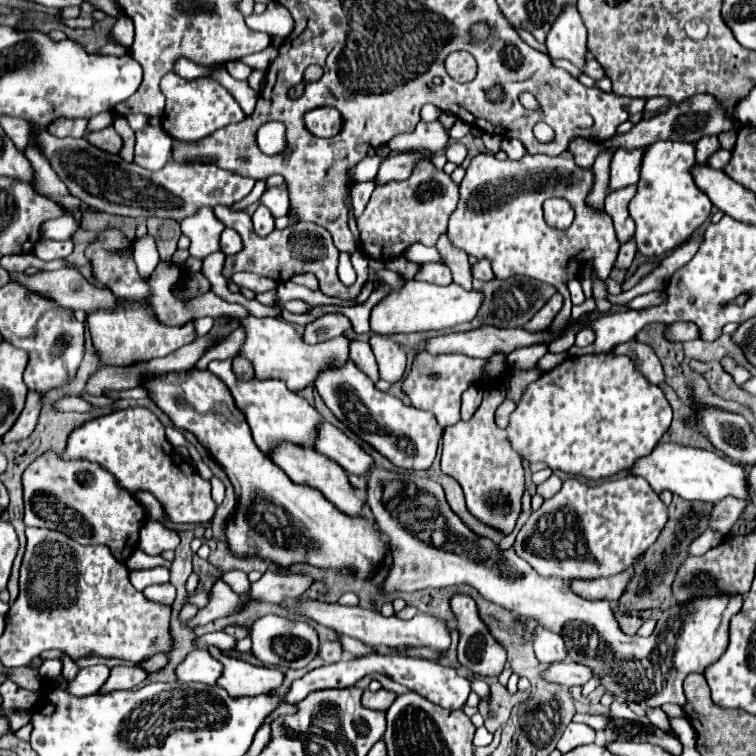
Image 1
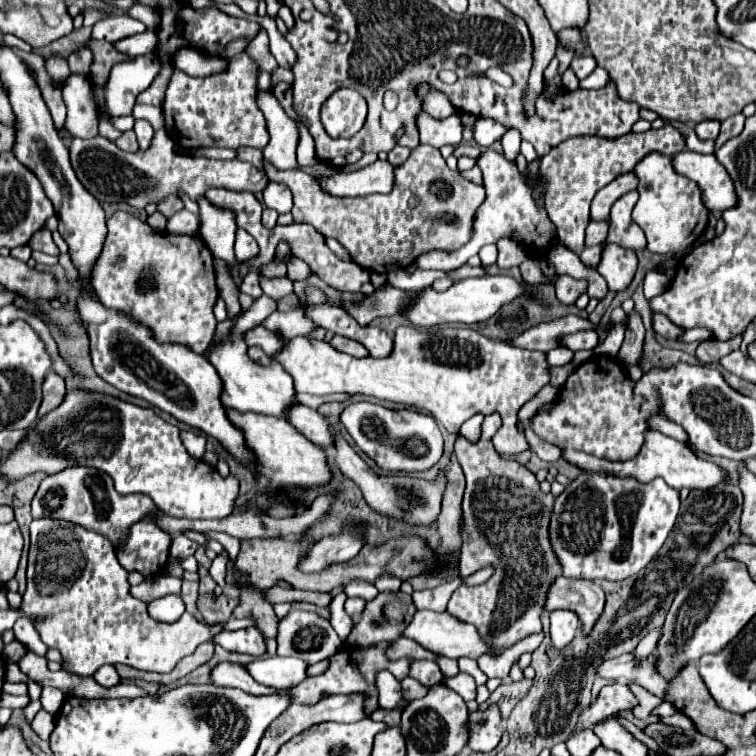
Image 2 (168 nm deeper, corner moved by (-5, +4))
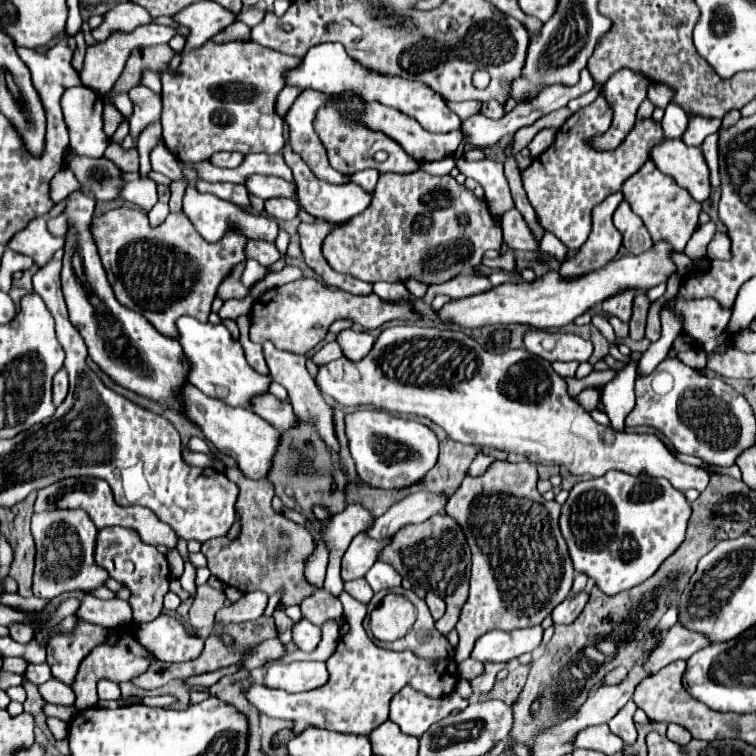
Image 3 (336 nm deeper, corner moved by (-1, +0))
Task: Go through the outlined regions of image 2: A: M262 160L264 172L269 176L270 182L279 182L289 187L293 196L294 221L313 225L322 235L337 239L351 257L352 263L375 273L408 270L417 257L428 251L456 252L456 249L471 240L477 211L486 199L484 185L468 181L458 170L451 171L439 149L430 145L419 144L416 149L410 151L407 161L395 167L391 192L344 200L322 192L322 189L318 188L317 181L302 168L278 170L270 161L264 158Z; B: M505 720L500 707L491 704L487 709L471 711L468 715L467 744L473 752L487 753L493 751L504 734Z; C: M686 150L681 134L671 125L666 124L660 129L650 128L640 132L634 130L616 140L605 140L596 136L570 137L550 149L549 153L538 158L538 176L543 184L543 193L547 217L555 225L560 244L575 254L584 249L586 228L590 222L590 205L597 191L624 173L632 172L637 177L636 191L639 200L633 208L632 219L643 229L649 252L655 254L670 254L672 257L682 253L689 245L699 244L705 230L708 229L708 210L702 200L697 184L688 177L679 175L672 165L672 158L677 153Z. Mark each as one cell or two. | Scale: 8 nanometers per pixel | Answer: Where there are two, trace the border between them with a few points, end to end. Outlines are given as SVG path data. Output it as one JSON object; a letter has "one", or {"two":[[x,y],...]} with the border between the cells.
{"A":"one","B":"one","C":{"two":[[671,158],[655,151],[650,152],[636,164],[632,172]]}}

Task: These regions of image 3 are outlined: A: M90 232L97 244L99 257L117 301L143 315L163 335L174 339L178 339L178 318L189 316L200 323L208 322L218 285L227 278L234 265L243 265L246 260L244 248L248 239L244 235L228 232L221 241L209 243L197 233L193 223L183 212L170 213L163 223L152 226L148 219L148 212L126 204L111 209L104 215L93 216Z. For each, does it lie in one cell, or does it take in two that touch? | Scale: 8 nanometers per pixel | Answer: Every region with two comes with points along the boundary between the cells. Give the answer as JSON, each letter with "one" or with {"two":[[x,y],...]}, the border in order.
{"A":"one"}

